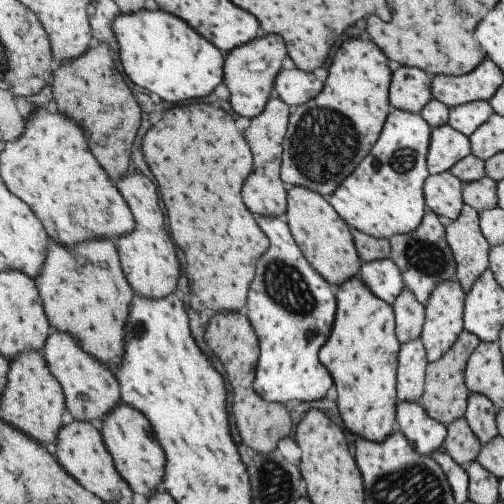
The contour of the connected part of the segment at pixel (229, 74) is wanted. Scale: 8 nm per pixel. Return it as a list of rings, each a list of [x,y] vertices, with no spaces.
[[[276,34],[260,36],[229,52],[224,59],[223,82],[230,90],[230,104],[236,114],[254,118],[264,110],[270,92],[274,88],[276,75],[282,70],[284,58],[286,58],[286,46],[284,40],[278,38]]]

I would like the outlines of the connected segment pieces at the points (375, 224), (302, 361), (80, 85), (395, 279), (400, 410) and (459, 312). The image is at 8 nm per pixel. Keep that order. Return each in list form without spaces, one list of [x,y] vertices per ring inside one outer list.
[[[392,108],[370,154],[326,200],[349,227],[374,238],[389,239],[416,230],[428,210],[423,184],[430,175],[427,167],[430,137],[431,126],[419,112]]]
[[[256,216],[270,246],[258,258],[256,278],[248,292],[246,315],[259,340],[254,390],[268,402],[308,402],[326,396],[334,384],[319,359],[319,350],[330,334],[337,302],[330,283],[306,260],[285,218]]]
[[[104,43],[90,46],[77,59],[62,63],[52,72],[53,97],[57,109],[85,132],[92,154],[112,182],[126,175],[130,166],[130,150],[140,128],[140,106],[134,100],[124,76],[115,69],[110,47]]]
[[[380,259],[363,263],[358,274],[360,280],[378,298],[393,305],[405,288],[403,274],[392,259]]]
[[[401,401],[395,408],[395,419],[410,446],[421,455],[430,456],[443,446],[447,426],[434,420],[416,401]]]
[[[458,280],[439,282],[425,305],[421,336],[429,362],[442,358],[463,328],[465,290]]]

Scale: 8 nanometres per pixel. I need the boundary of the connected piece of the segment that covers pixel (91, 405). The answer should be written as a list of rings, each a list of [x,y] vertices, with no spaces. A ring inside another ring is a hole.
[[[56,331],[47,338],[42,350],[50,372],[63,388],[65,403],[76,421],[104,420],[121,402],[119,382],[114,372],[92,358],[69,334]]]

